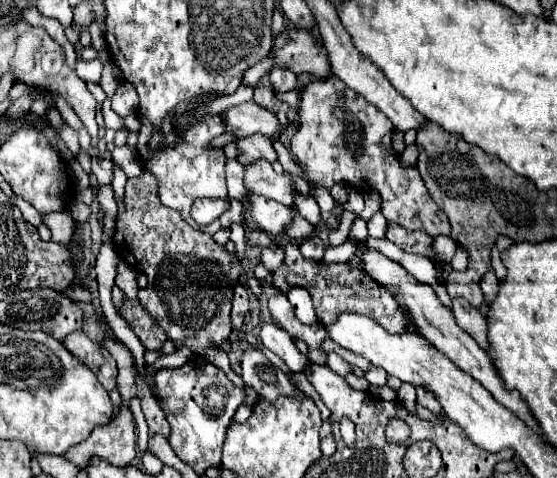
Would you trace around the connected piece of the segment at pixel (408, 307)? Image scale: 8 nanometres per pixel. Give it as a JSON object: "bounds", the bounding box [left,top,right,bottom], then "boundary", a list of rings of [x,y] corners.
{"bounds":[355,241,539,431],"boundary":[[[355,241],[355,243],[357,243],[357,245],[355,245],[355,247],[357,247],[355,255],[359,257],[359,261],[361,261],[361,265],[363,265],[363,271],[365,271],[371,279],[375,279],[377,283],[381,283],[381,285],[395,297],[395,301],[411,315],[411,323],[413,323],[413,327],[417,329],[417,333],[425,335],[425,339],[429,339],[441,353],[449,355],[449,359],[453,359],[453,363],[457,363],[457,367],[461,367],[461,371],[465,371],[465,373],[469,373],[473,379],[477,379],[503,407],[511,409],[511,411],[513,411],[517,417],[521,417],[529,427],[533,427],[535,431],[539,431],[537,421],[533,419],[533,415],[529,415],[529,407],[525,407],[521,395],[517,395],[517,391],[505,391],[505,389],[501,387],[501,379],[497,379],[497,371],[493,371],[493,363],[489,363],[489,357],[485,355],[485,351],[477,345],[477,341],[475,341],[471,335],[467,335],[465,331],[461,331],[461,327],[457,327],[453,313],[437,299],[433,287],[427,285],[427,283],[417,281],[417,279],[415,279],[413,275],[409,275],[397,261],[393,261],[393,259],[385,257],[383,253],[379,253],[379,251],[367,247],[363,241]]]}

